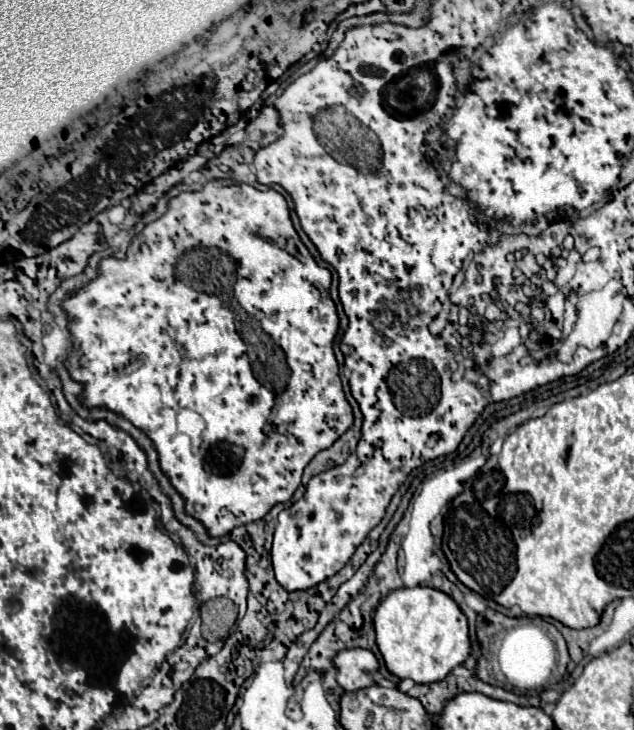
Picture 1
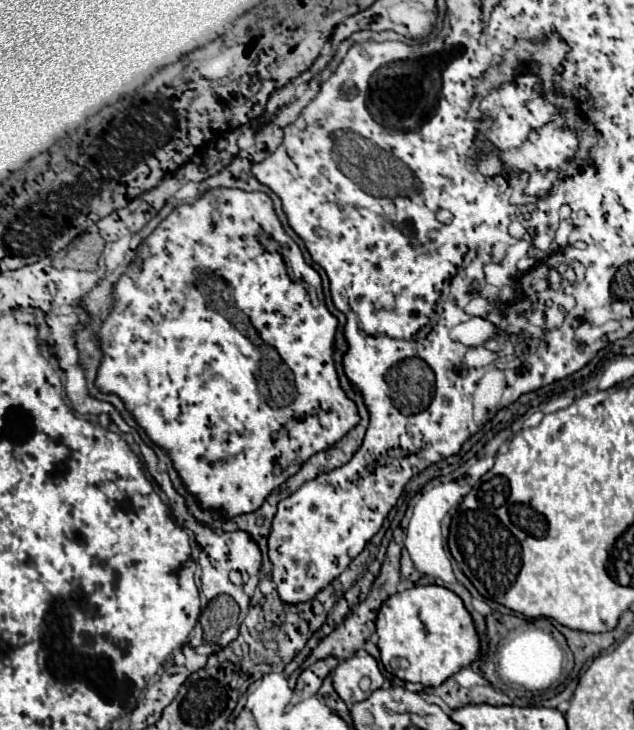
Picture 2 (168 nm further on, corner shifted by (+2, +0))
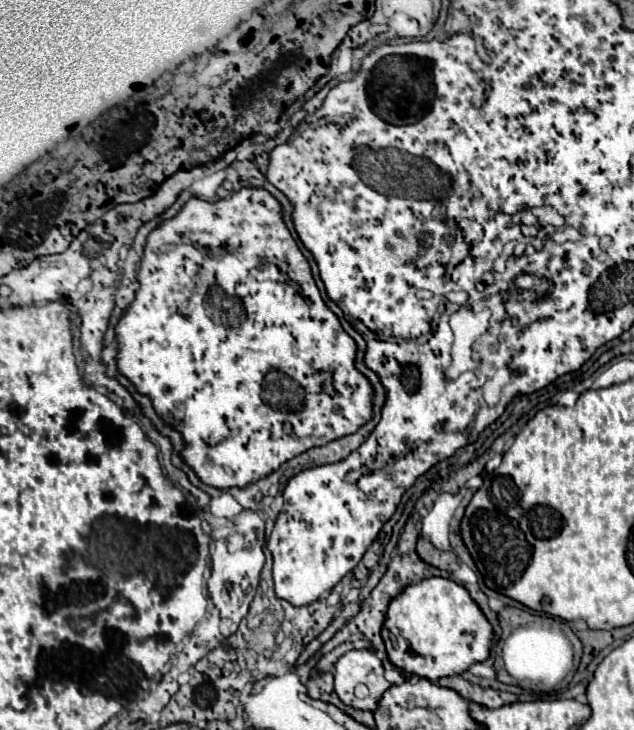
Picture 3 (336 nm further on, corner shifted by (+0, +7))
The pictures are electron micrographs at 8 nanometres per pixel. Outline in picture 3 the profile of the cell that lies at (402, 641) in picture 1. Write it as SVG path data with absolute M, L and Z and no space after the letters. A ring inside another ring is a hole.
M425 578L417 584L409 584L391 600L385 624L381 628L381 636L383 636L385 648L393 666L409 674L417 674L421 678L437 682L443 676L463 674L471 664L487 660L493 628L483 616L481 608L475 604L475 600L469 596L469 592L463 586L459 586L457 582L449 578Z

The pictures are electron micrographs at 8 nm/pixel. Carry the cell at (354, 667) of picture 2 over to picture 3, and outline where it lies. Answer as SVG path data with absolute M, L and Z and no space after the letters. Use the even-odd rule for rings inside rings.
M351 650L343 654L335 664L335 692L343 704L361 708L361 710L375 710L377 698L391 686L383 678L383 664L371 650ZM363 682L369 688L367 698L355 696L355 686Z

